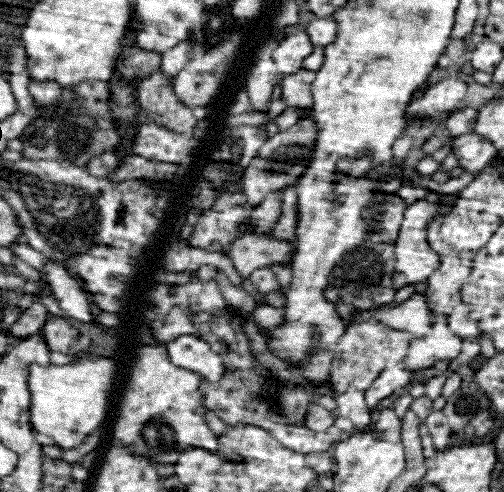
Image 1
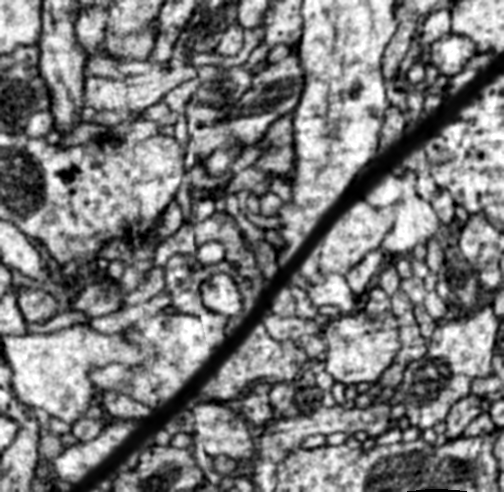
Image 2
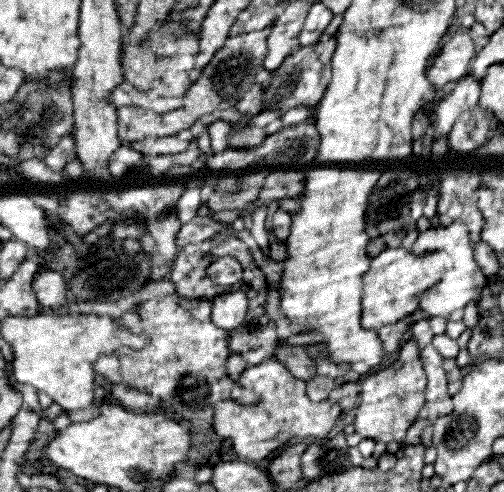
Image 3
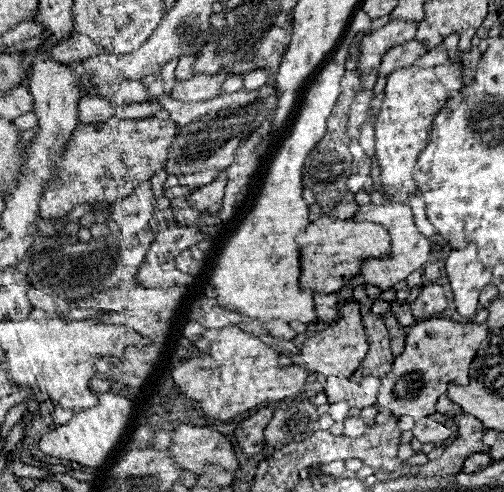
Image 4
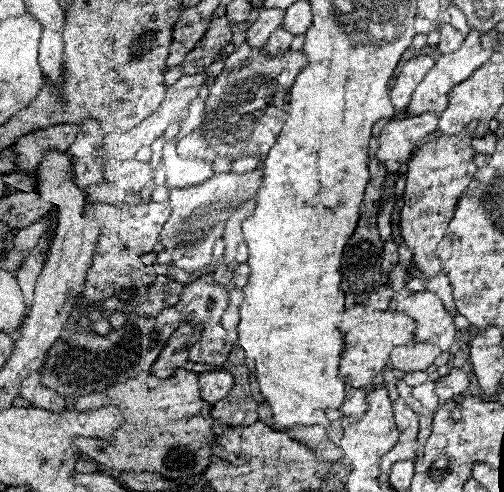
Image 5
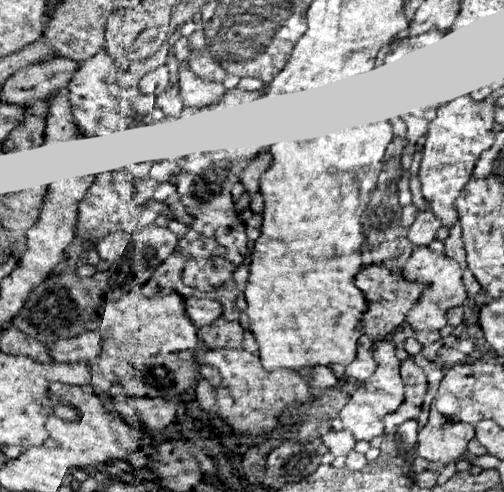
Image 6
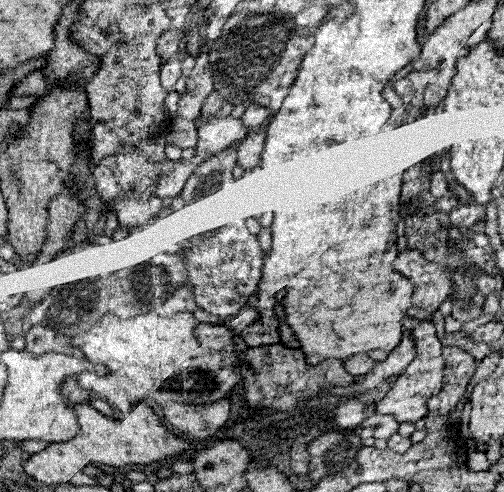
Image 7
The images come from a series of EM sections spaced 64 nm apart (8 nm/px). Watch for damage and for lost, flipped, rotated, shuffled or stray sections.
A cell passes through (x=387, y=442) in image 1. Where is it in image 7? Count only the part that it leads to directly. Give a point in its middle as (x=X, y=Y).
(x=424, y=378)

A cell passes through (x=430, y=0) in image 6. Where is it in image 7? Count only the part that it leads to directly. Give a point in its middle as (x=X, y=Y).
(x=448, y=46)

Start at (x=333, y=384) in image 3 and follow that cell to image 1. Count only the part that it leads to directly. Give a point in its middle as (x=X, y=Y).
(x=196, y=309)

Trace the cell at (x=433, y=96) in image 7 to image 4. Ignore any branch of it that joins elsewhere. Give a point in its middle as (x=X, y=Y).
(x=373, y=46)

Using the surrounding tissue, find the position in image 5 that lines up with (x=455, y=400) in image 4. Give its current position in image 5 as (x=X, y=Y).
(x=485, y=485)

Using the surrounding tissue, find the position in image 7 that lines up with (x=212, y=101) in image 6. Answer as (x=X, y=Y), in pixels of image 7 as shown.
(x=225, y=130)

